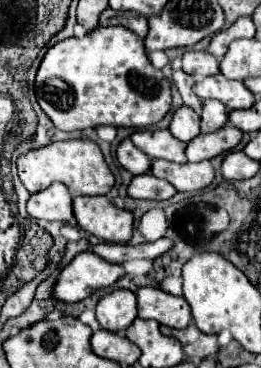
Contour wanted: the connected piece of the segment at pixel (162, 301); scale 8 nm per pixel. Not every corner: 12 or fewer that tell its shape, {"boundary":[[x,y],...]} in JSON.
{"boundary":[[140,287],[140,319],[174,329],[190,323],[184,297],[160,287]]}

